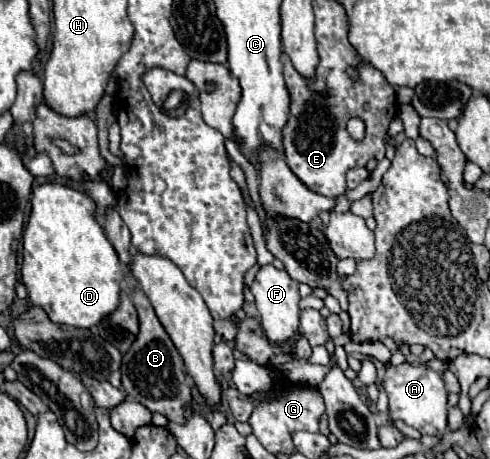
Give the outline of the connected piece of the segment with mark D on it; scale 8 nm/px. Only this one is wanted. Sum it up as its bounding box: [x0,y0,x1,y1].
[22,182,124,328]

